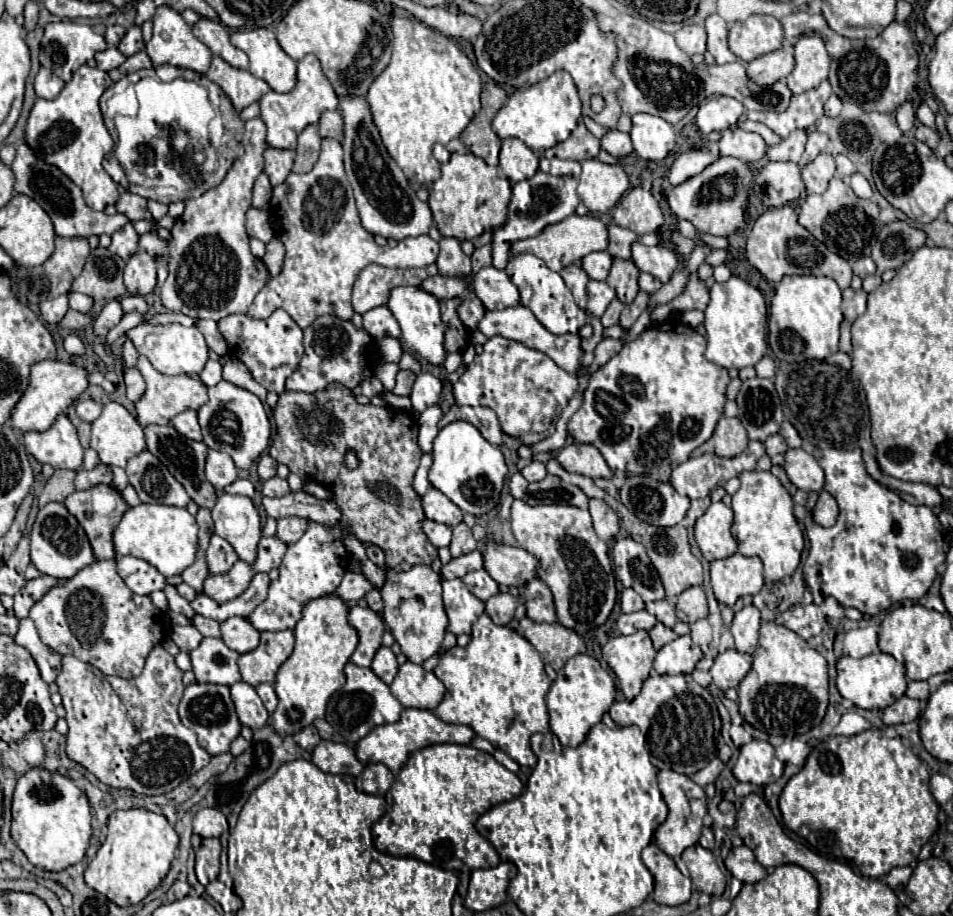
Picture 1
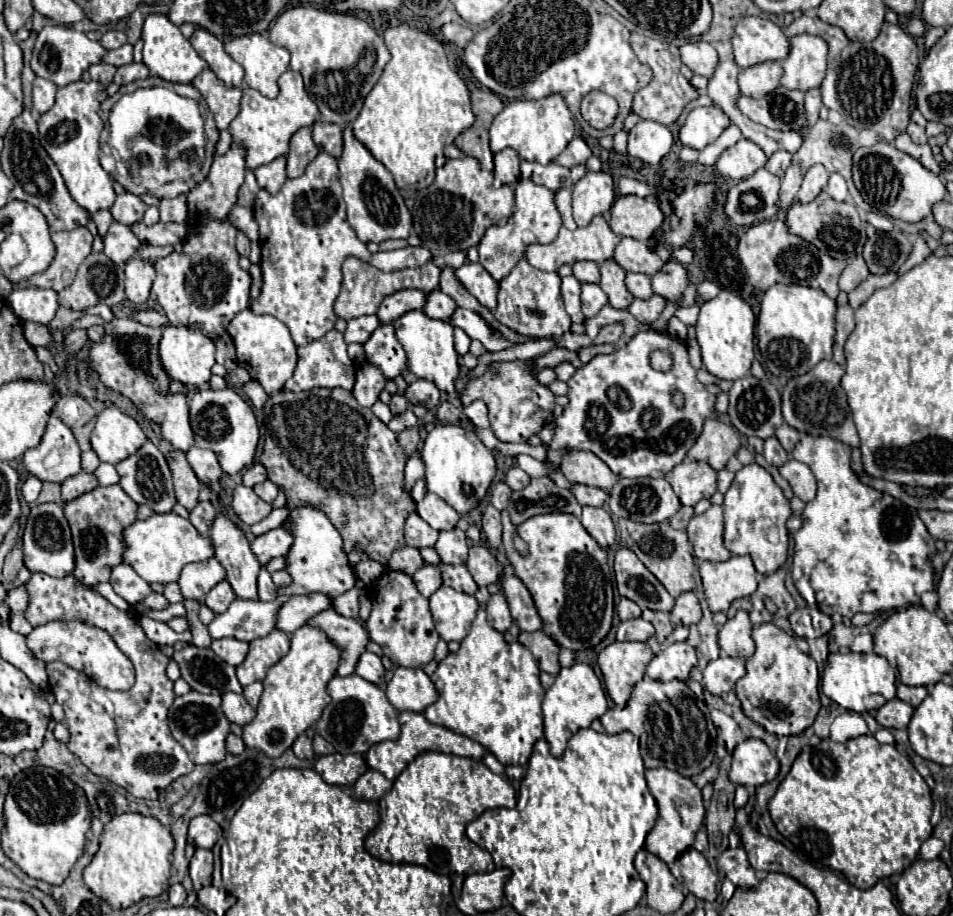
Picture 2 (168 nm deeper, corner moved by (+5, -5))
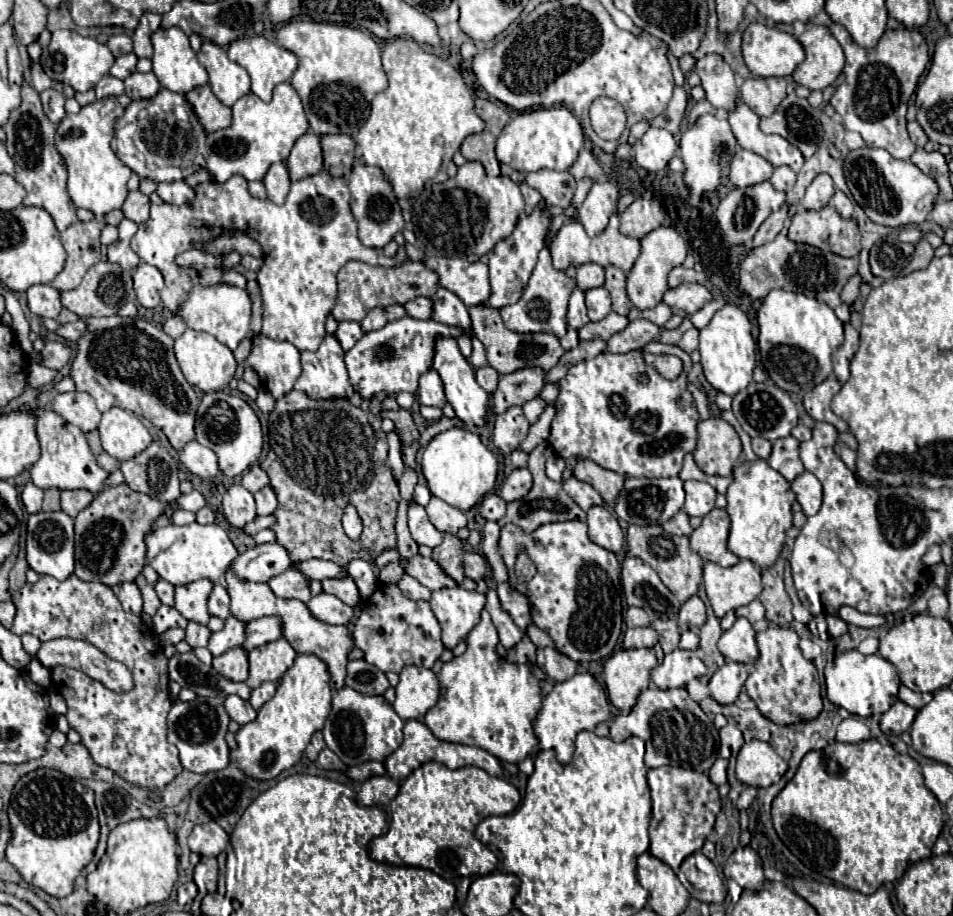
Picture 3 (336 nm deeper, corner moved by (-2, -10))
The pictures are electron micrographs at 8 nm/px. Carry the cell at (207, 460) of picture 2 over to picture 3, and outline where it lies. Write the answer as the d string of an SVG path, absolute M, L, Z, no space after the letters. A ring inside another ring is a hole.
M196 440L184 446L184 450L180 452L180 462L202 480L208 480L220 474L220 468L216 464L216 454L210 448L204 448L202 444L198 444Z

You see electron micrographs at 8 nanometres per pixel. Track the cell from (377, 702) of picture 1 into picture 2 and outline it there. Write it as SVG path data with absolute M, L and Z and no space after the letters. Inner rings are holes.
M335 675L327 685L327 693L331 697L331 705L323 709L323 715L317 721L315 729L325 741L329 741L335 747L337 753L363 755L373 745L381 741L395 741L399 737L397 711L389 703L385 689L381 689L379 685L373 685L361 679L359 675L347 675L347 677Z

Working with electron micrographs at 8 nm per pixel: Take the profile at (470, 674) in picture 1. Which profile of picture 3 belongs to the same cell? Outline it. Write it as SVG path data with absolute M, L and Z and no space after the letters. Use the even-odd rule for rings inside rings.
M486 610L478 626L468 634L466 644L466 652L446 662L438 674L440 700L426 712L424 724L440 740L478 746L502 762L518 764L538 748L532 722L542 708L544 694L534 676L536 664L512 664L496 652L500 640Z

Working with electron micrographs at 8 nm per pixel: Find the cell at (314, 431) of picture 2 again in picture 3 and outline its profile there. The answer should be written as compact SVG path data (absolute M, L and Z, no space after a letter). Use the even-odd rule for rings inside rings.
M292 390L284 398L276 400L276 408L268 416L270 452L260 466L266 470L270 486L274 488L278 498L278 510L274 512L276 524L272 526L272 530L276 532L276 542L290 552L290 558L294 562L322 558L332 560L340 566L348 566L356 558L376 560L384 550L396 548L394 524L400 504L400 488L392 474L392 468L386 464L388 444L380 422L380 416L376 416L372 410L362 410L350 404L348 398L312 400L304 396L304 392ZM346 504L354 504L364 522L362 538L358 542L348 540L340 524Z

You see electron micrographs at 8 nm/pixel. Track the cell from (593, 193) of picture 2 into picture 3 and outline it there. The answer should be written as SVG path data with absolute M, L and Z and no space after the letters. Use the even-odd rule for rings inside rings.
M608 180L594 182L594 186L590 188L586 200L578 210L580 222L588 232L588 236L598 236L606 228L610 214L616 212L618 196L620 196L620 190L614 182L608 182Z

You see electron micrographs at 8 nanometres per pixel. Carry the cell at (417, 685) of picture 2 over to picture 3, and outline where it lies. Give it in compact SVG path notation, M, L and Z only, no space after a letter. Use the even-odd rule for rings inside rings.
M404 666L396 686L394 710L402 720L422 720L440 696L438 678L428 668Z

